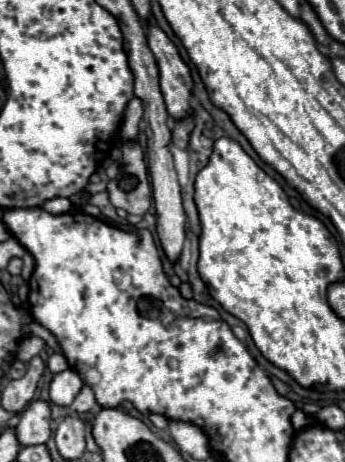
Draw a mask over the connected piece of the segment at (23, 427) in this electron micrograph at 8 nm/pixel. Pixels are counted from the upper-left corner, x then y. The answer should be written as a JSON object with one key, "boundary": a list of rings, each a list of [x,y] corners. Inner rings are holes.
{"boundary":[[[34,400],[20,416],[20,422],[16,426],[16,436],[22,446],[32,444],[46,444],[50,438],[50,402],[46,400]]]}

